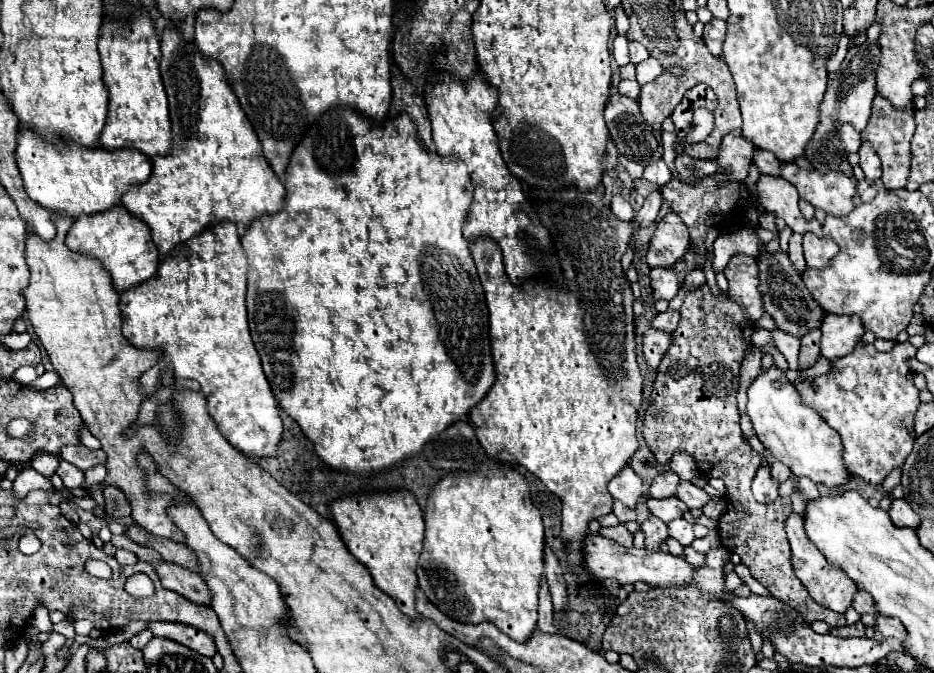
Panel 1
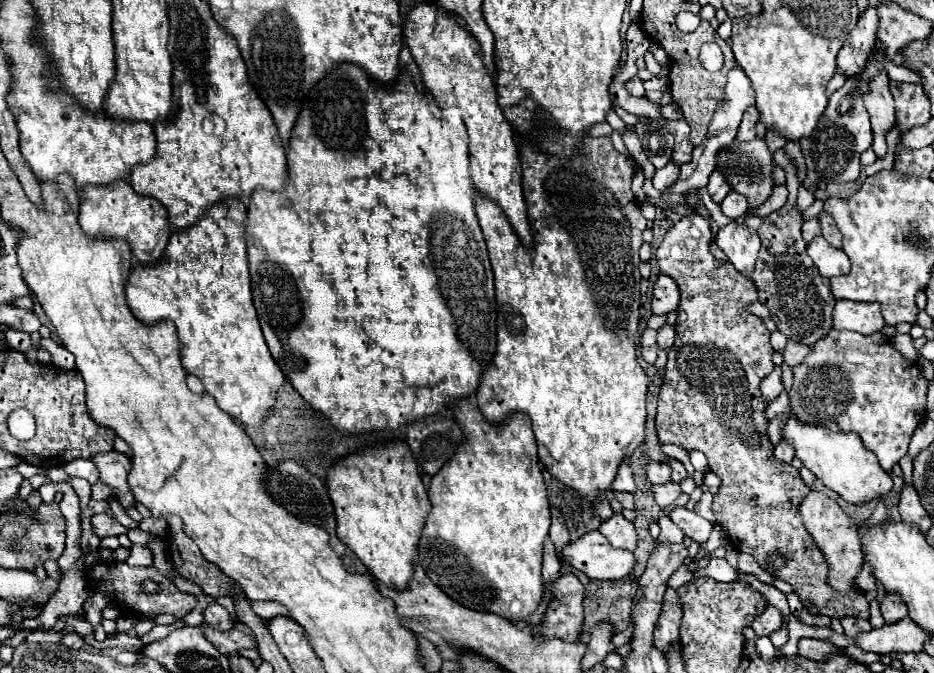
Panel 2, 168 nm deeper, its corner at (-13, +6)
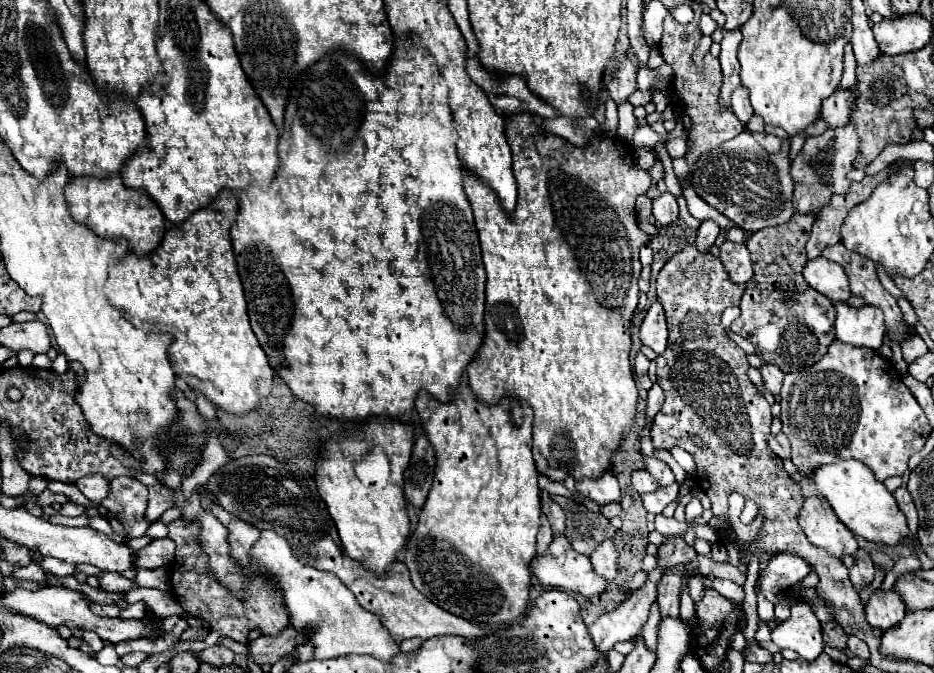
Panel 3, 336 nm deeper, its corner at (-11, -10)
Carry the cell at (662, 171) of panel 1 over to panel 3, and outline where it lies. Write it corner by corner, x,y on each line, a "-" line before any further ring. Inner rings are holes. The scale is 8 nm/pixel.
663,192
659,198
655,198
653,200
653,216
655,216
657,224
661,224
661,226
673,224
679,218
677,198
671,192

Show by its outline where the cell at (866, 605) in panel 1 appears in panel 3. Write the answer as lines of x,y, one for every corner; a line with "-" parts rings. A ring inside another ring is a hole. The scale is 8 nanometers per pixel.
859,550
859,554
855,556
855,566
849,570
849,578
853,582
853,586
859,590
863,586
869,586
875,578
875,566
873,566
873,560
869,556
869,552
865,550

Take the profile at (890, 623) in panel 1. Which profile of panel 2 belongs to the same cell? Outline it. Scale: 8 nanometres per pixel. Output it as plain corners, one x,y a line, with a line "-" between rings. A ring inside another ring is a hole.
885,592
879,608
881,608
881,616
885,618
887,624
891,624
891,622
901,620
901,618
907,616
907,604
901,600
899,594
889,594
889,592

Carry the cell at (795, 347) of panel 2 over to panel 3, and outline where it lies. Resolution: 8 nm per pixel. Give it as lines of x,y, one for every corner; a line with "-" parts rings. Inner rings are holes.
767,364
767,366
761,366
761,374
763,374
763,382
767,386
767,390
777,396
781,392
781,384
783,384
783,370
773,366
773,364

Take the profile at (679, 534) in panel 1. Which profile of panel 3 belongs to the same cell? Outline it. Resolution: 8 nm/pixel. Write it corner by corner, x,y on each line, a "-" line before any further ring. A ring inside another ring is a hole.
655,516
655,530
661,532
663,536
683,536
687,532
685,522
677,522
675,518
665,518
665,516

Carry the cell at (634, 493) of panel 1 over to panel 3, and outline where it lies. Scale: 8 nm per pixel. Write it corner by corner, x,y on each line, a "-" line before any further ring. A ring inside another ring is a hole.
605,472
599,480
583,480
577,482
577,490
591,498
597,504
609,504
609,502
619,502
621,500
621,488
617,478
611,472

